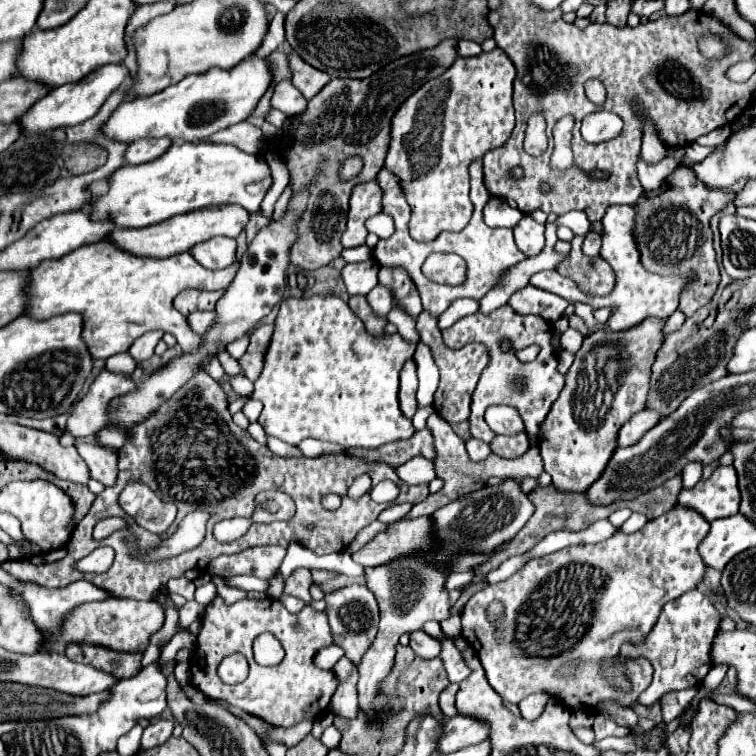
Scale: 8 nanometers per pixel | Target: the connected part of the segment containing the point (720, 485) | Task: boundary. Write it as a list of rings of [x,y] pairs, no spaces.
[[[716,467],[708,479],[700,481],[692,489],[682,489],[676,505],[694,509],[710,523],[736,515],[740,491],[734,467]]]

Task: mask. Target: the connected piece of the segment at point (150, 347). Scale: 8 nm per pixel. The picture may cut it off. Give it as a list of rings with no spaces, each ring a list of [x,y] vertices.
[[[148,331],[148,333],[144,333],[142,337],[138,337],[134,341],[134,345],[130,347],[128,353],[134,357],[136,363],[142,363],[142,361],[150,359],[154,355],[154,347],[162,339],[162,335],[164,335],[162,331]]]

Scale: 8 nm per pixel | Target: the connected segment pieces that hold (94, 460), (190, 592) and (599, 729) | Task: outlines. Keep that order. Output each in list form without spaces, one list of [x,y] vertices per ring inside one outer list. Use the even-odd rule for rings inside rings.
[[[82,443],[76,449],[80,457],[86,461],[92,479],[100,481],[106,487],[112,487],[116,483],[116,465],[118,465],[116,453],[106,451],[102,445],[88,445],[88,443]]]
[[[184,577],[171,579],[168,583],[168,592],[175,593],[183,596],[186,600],[194,600],[194,593],[196,586],[192,581],[187,580]],[[174,584],[178,584],[178,590],[174,590]]]
[[[596,715],[596,721],[594,721],[594,735],[596,735],[596,741],[600,739],[606,739],[610,735],[614,737],[624,737],[624,735],[630,735],[630,729],[628,727],[622,727],[618,723],[614,723],[612,719],[604,717],[604,715]]]

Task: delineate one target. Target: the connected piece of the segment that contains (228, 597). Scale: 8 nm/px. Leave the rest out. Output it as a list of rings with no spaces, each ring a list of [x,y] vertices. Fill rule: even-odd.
[[[220,576],[212,577],[212,581],[217,585],[217,593],[224,599],[227,605],[231,605],[240,599],[244,599],[244,591],[242,589],[236,589],[236,587],[229,587],[224,578]]]

